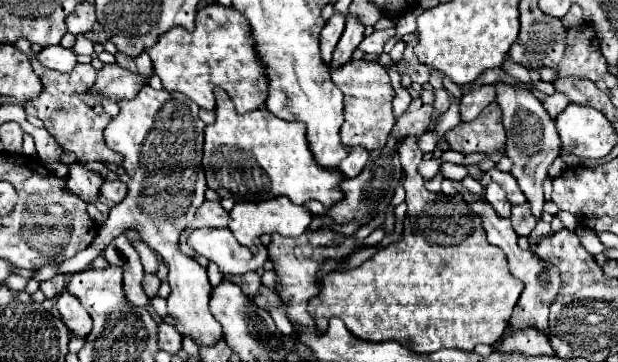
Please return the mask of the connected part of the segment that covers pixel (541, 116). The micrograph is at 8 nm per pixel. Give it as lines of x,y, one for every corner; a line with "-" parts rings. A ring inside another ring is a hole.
496,82
496,102
502,108
502,118
504,118
504,128
508,136
506,144
506,156
512,160
512,170
514,178
518,180
520,190
532,204
532,214
540,218
542,206
544,206
544,194
542,194
542,182
548,176
550,164
558,158
560,154
560,136
558,130
554,128
554,120
548,116
544,110
542,102
532,96
528,90
522,86
510,86
508,82

